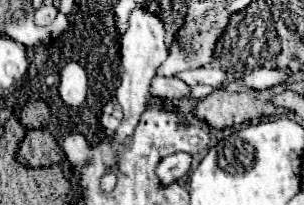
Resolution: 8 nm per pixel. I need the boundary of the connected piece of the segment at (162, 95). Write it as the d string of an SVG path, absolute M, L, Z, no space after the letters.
M155 77L151 83L151 95L159 99L183 99L189 93L189 85L185 85L179 79L167 79L167 77Z

